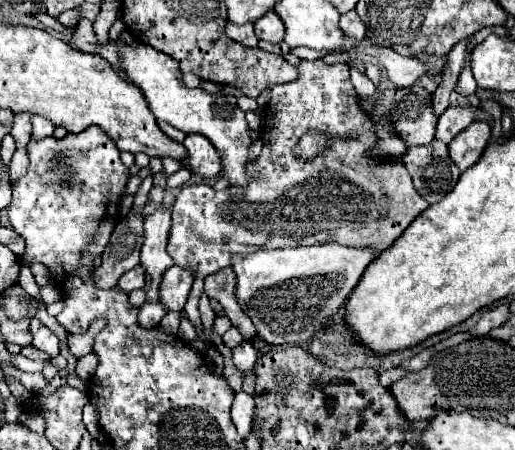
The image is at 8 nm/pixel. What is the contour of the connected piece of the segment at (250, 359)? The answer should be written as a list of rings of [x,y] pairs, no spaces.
[[[242,342],[232,350],[232,364],[244,374],[254,368],[256,360],[258,360],[258,350],[250,342]]]

